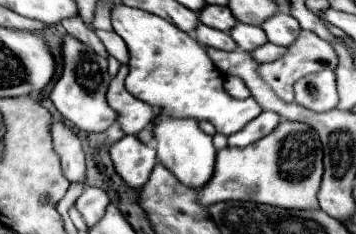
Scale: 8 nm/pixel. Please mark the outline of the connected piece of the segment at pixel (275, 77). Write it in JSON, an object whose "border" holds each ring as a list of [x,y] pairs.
{"border":[[[301,31],[299,33],[299,39],[289,47],[287,55],[283,55],[283,59],[277,59],[277,61],[271,61],[271,63],[263,63],[259,67],[259,75],[265,79],[265,83],[283,99],[283,101],[293,101],[293,85],[297,79],[309,75],[309,73],[317,73],[317,71],[323,71],[323,69],[335,69],[337,67],[337,55],[335,55],[335,49],[315,37],[311,31]]]}

